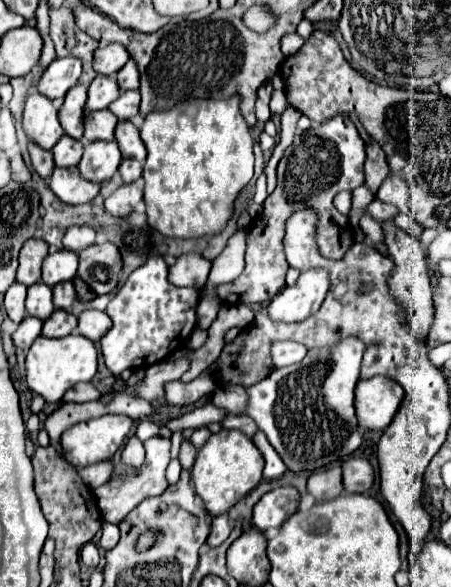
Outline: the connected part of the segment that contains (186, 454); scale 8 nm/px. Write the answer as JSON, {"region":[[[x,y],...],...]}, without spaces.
{"region":[[[182,442],[182,446],[180,446],[180,464],[186,472],[192,470],[194,458],[196,458],[196,450],[194,450],[192,442]]]}

